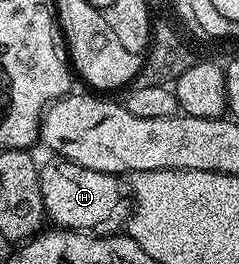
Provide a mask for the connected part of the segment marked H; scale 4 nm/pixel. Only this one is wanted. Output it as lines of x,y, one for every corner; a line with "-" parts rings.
56,157
55,162
43,162
39,171
41,196
45,204
45,218
52,227
76,232
91,232
99,226
119,204
120,179
114,174
97,172
76,162

